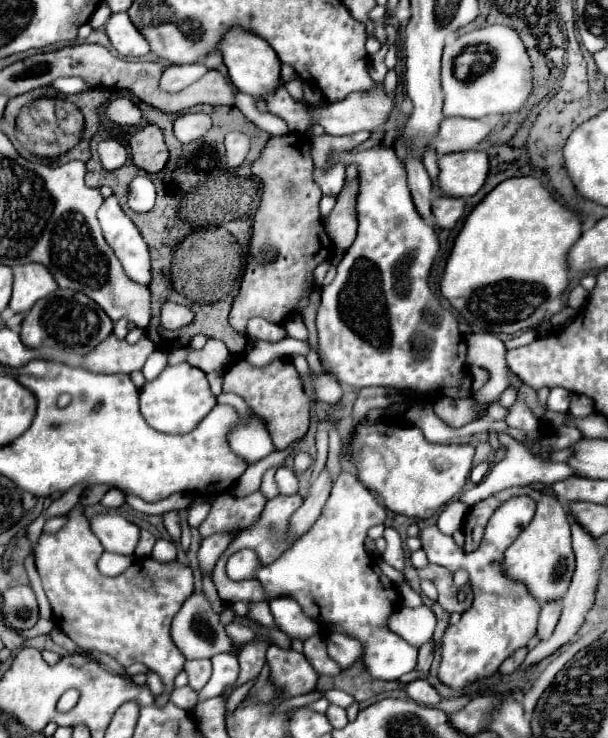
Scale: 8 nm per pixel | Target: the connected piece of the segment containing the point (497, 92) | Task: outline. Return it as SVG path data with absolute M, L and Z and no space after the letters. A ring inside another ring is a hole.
M493 25L493 27L485 27L485 29L465 33L459 39L455 39L443 51L441 85L443 85L443 115L445 117L481 119L481 117L493 115L493 113L515 113L515 111L519 111L531 93L531 61L529 61L529 55L525 51L517 31L511 27ZM469 53L471 53L473 61L471 61L471 65L467 63L467 73L459 75L461 57L469 55Z

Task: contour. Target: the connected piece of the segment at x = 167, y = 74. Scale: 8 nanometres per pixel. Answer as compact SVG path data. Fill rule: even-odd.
M195 63L195 65L167 65L163 69L159 87L163 91L175 93L175 91L181 91L183 87L191 85L195 79L203 77L205 73L207 73L207 67L203 63Z

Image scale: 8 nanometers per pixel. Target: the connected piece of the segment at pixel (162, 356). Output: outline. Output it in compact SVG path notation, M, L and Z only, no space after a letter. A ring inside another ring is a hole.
M155 351L155 353L147 359L147 363L145 363L145 367L143 367L145 379L147 379L147 381L155 379L155 377L163 371L163 367L167 367L167 353Z

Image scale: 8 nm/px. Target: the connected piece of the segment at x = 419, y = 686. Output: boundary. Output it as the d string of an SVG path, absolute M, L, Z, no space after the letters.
M425 679L407 683L407 685L405 685L405 691L407 691L407 695L409 695L411 699L415 699L417 703L429 705L429 707L435 707L435 705L441 701L441 695L437 693L437 689L435 689L429 681L425 681Z

